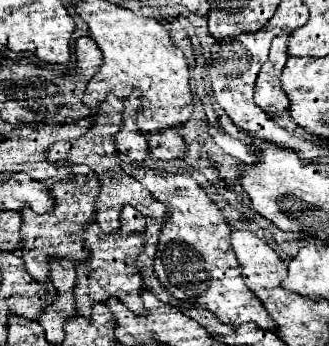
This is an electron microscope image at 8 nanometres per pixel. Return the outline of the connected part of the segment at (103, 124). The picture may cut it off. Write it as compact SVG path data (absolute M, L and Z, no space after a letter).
M87 107L87 109L89 109L87 117L91 117L91 121L93 121L89 127L89 133L75 139L75 143L55 143L55 147L47 149L47 161L49 163L55 163L55 161L83 163L83 165L89 165L95 171L95 175L99 175L101 189L99 189L99 199L95 199L95 205L97 205L95 221L105 233L111 233L119 227L121 207L125 207L125 205L133 205L137 211L141 211L141 215L147 215L153 219L163 219L167 213L167 207L163 207L163 203L159 203L155 197L151 197L151 193L139 181L135 181L131 175L127 175L119 165L113 135L121 129L121 121L123 121L121 113L99 113L97 109L91 109L91 107Z

